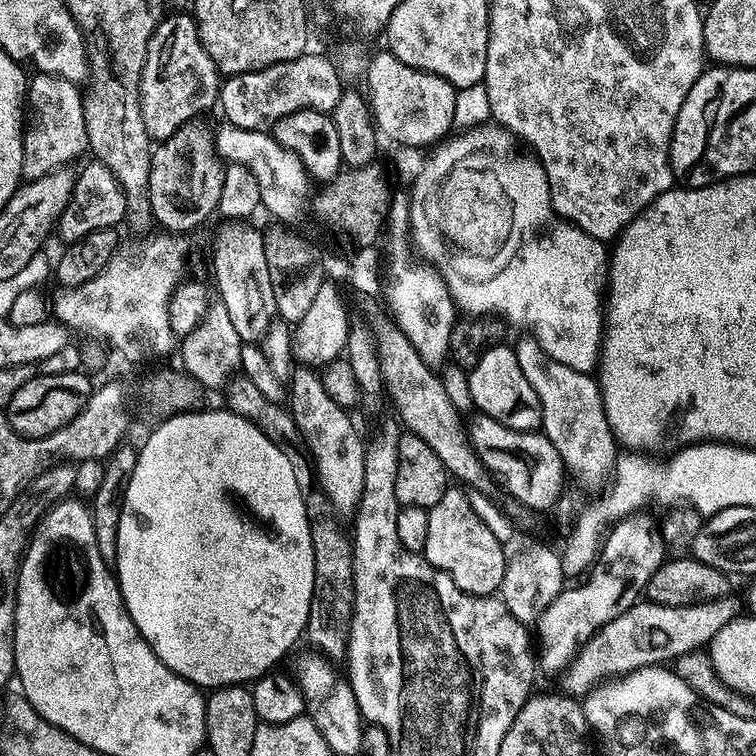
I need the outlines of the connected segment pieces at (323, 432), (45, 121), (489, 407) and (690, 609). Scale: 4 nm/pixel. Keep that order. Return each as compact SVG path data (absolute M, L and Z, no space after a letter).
M307 366L297 367L293 371L291 380L287 381L286 392L287 407L313 458L320 488L330 498L337 512L355 513L364 493L364 479L366 478L365 437L362 438L356 433L356 428L352 425L351 418L348 417L351 416L349 409L338 406L338 402L334 402L334 398L326 394L326 386L317 369Z
M36 74L29 79L26 97L26 127L22 146L22 177L37 180L71 165L71 160L89 151L81 89L55 74Z
M504 347L485 350L480 361L468 372L468 389L475 411L502 422L502 426L515 432L537 431L541 427L542 418L538 394L534 394L534 386L526 382L515 351L511 347Z
M725 596L686 607L664 607L649 600L631 603L624 613L606 623L581 645L561 675L561 691L572 698L584 698L606 681L622 678L640 668L657 667L703 649L728 621L735 619L736 606L731 598Z

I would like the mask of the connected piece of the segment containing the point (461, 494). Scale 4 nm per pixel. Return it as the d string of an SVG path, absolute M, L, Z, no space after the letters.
M449 486L446 494L428 509L430 531L426 534L423 557L439 572L450 574L450 578L462 591L471 596L490 596L499 593L504 577L506 548L490 534L486 522L474 514L468 492L460 486Z

